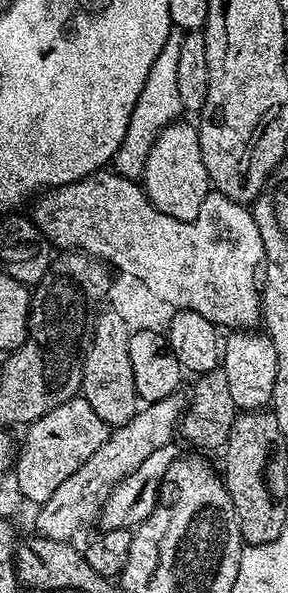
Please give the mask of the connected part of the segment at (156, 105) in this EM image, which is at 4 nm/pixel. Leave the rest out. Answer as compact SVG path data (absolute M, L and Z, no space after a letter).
M171 29L168 40L164 40L164 48L160 48L160 56L148 70L148 80L144 80L144 92L140 92L140 100L136 100L136 108L130 117L128 132L112 159L112 166L117 173L125 178L141 179L146 168L148 154L152 152L152 144L156 144L156 136L171 122L177 122L183 117L184 111L180 104L176 76L180 61L180 44L183 31Z

